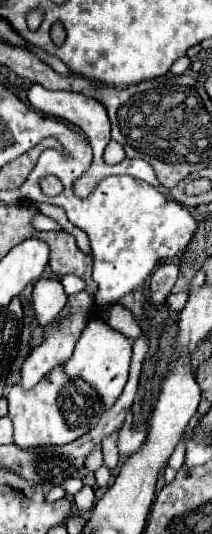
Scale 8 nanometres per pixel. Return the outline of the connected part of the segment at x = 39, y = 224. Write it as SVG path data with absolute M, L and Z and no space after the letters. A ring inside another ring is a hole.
M38 213L32 219L32 226L38 231L62 231L62 228L55 222L55 220L43 216L41 213Z

